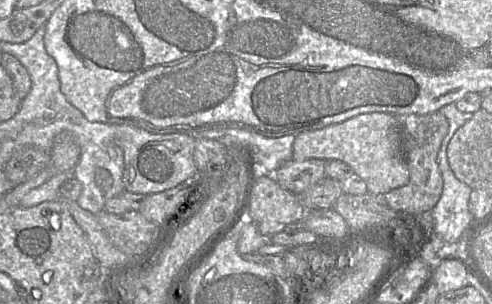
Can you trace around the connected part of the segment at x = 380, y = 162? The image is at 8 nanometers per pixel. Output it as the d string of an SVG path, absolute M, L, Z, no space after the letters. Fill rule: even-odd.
M364 113L341 123L296 135L292 160L308 159L339 160L346 163L366 183L368 193L373 196L405 186L409 180L399 118L390 113Z

